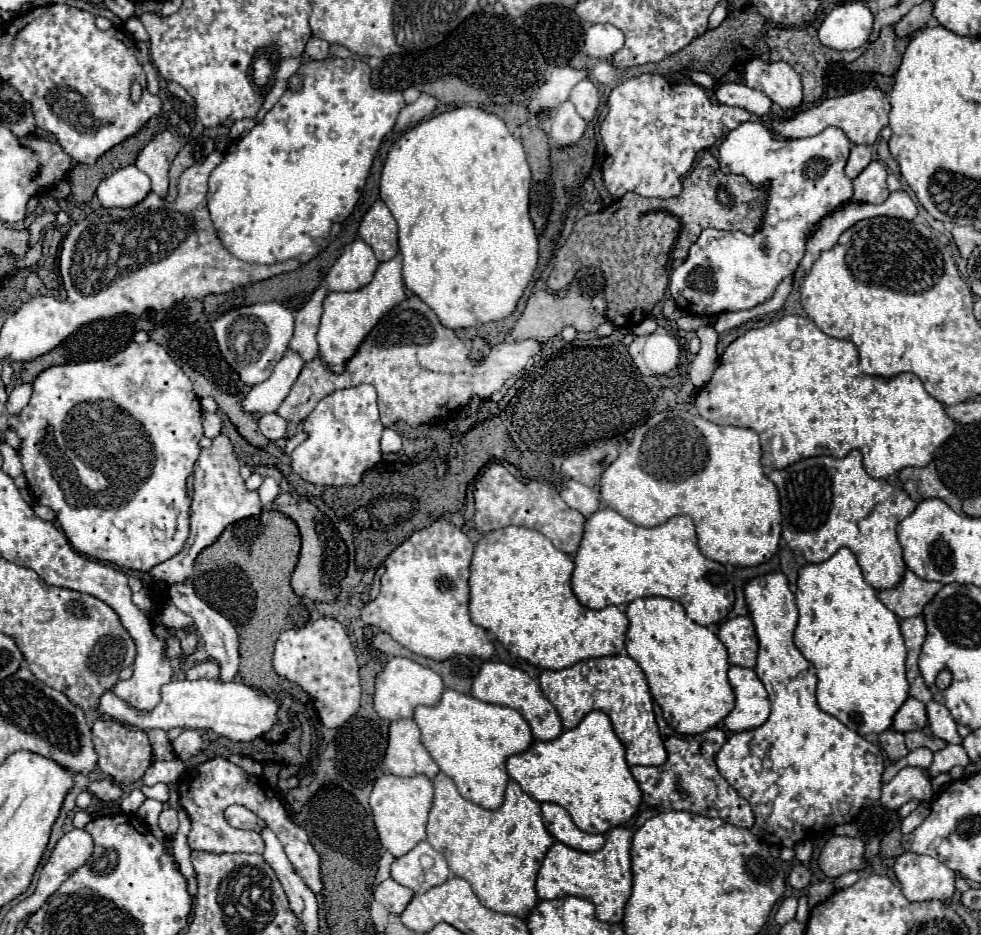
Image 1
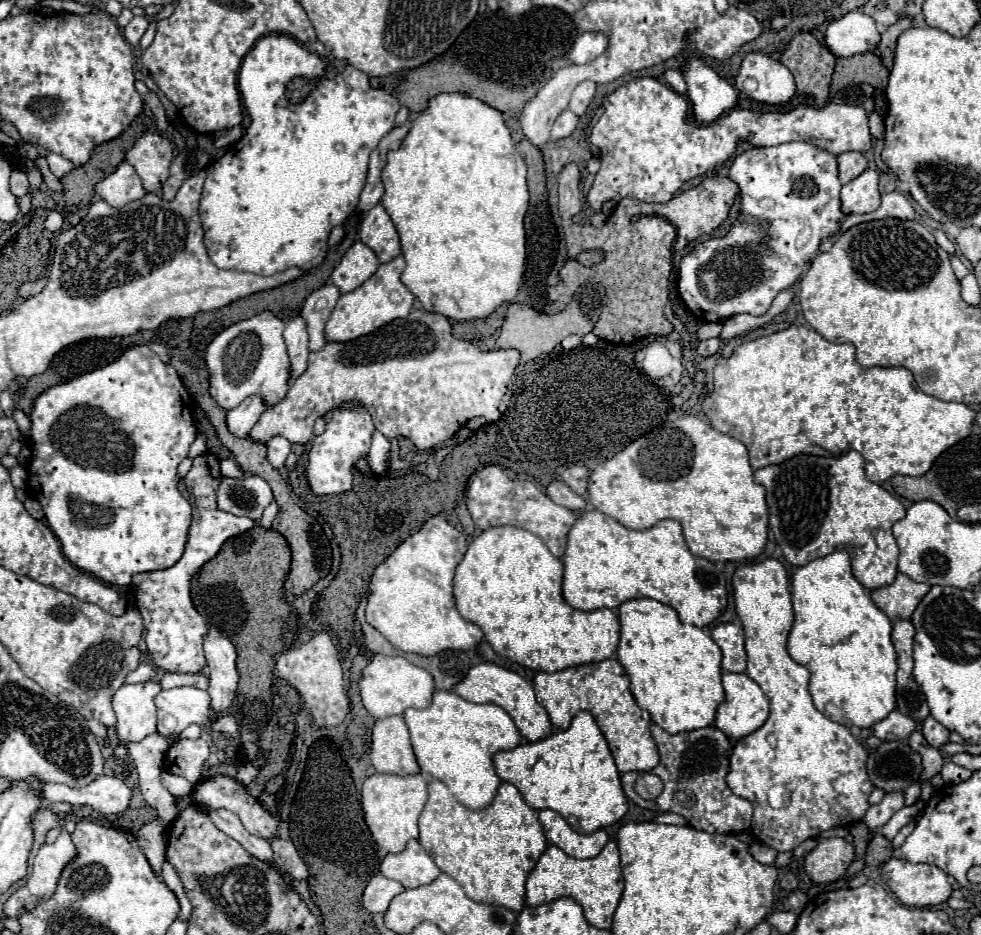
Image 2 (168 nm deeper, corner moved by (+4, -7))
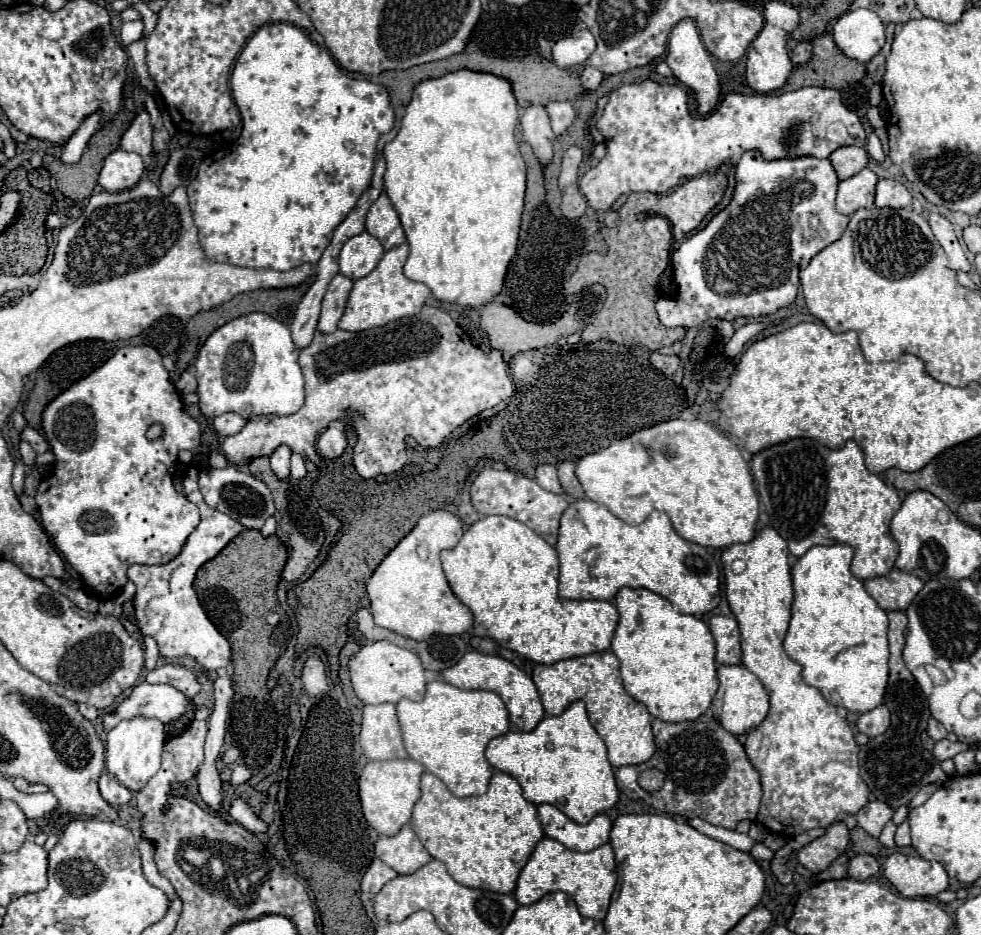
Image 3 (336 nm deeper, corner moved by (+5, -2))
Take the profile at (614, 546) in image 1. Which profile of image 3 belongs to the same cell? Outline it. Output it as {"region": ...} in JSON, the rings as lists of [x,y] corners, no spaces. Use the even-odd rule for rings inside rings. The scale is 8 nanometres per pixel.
{"region":[[[575,500],[567,506],[561,516],[559,538],[557,538],[557,554],[559,554],[559,596],[569,600],[613,600],[617,590],[629,588],[647,588],[663,598],[667,598],[673,608],[681,614],[705,614],[711,612],[721,596],[719,596],[719,568],[707,548],[683,540],[675,530],[665,512],[651,512],[649,518],[637,526],[631,526],[617,516],[613,516],[605,506],[593,500]]]}

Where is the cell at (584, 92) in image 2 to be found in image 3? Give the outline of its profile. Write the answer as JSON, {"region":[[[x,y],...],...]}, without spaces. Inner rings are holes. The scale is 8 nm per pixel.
{"region":[[[583,66],[583,72],[581,72],[579,78],[581,78],[581,82],[583,82],[583,86],[587,90],[595,90],[601,84],[603,74],[597,68],[593,68],[593,66]]]}

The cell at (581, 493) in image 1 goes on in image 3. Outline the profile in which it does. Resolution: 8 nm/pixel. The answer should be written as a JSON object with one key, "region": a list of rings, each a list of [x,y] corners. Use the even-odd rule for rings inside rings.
{"region":[[[537,466],[535,468],[535,480],[541,488],[555,492],[555,494],[561,494],[561,484],[559,484],[555,466]]]}

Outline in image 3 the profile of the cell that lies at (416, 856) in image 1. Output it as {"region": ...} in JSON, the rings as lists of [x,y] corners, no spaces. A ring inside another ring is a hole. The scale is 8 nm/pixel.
{"region":[[[405,824],[395,836],[379,836],[375,842],[375,856],[389,864],[397,874],[413,874],[417,868],[431,862],[429,852],[409,824]]]}

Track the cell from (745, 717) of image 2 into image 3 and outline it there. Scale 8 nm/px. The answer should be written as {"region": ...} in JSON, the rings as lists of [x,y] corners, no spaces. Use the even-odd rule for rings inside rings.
{"region":[[[741,664],[719,666],[717,676],[719,676],[719,690],[711,704],[711,714],[717,718],[717,722],[731,734],[747,734],[753,728],[757,728],[765,720],[769,710],[769,694],[759,682],[759,678]]]}

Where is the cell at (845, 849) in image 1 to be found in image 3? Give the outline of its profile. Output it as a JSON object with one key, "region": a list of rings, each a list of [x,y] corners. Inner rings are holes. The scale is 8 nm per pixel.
{"region":[[[835,822],[825,830],[821,838],[815,838],[807,846],[803,846],[797,858],[807,870],[817,874],[825,870],[839,854],[843,854],[847,846],[849,846],[849,830],[845,822]]]}

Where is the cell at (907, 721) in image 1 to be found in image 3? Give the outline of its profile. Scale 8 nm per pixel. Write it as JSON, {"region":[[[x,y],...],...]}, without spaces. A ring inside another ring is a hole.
{"region":[[[877,706],[869,712],[863,712],[857,720],[857,728],[859,732],[867,734],[869,738],[875,738],[879,734],[883,734],[889,728],[889,710],[887,706]]]}

